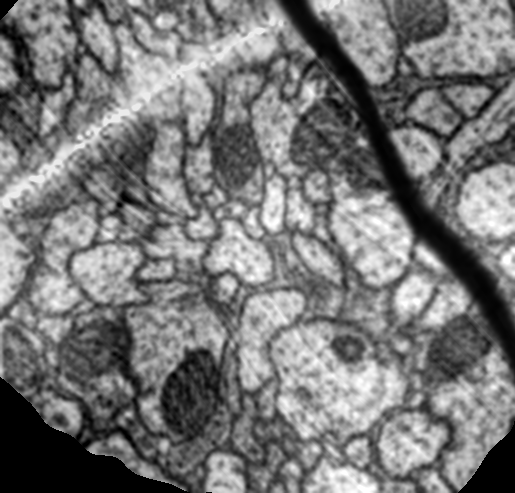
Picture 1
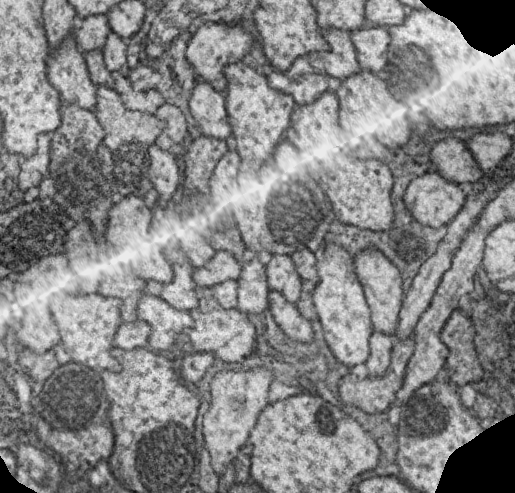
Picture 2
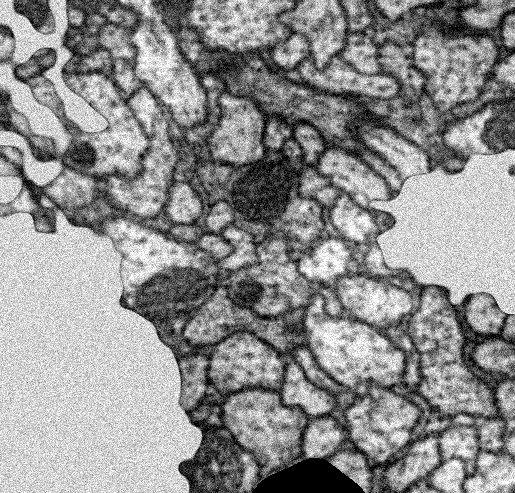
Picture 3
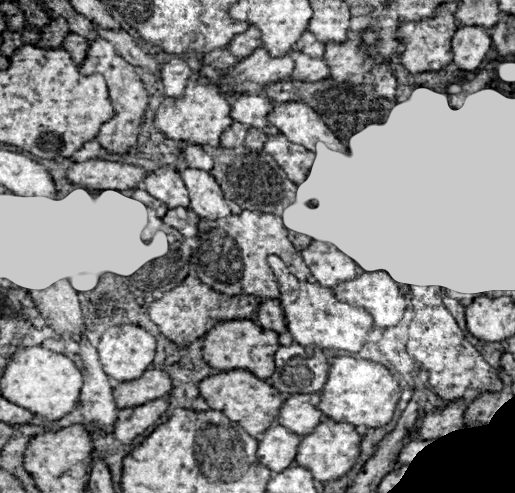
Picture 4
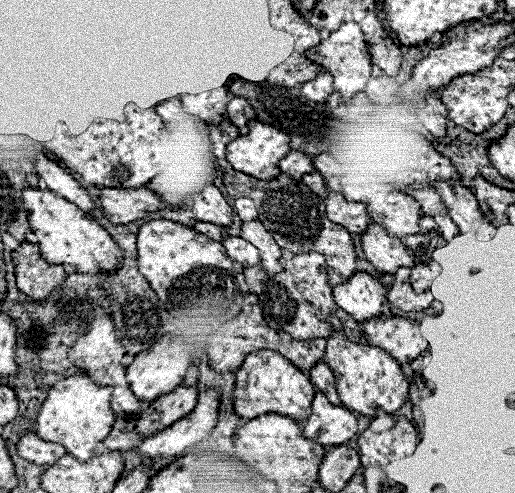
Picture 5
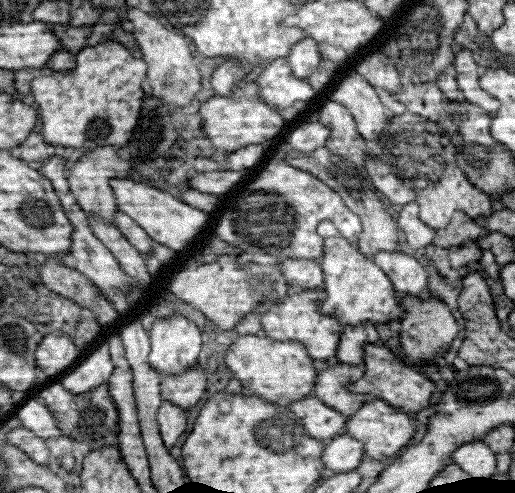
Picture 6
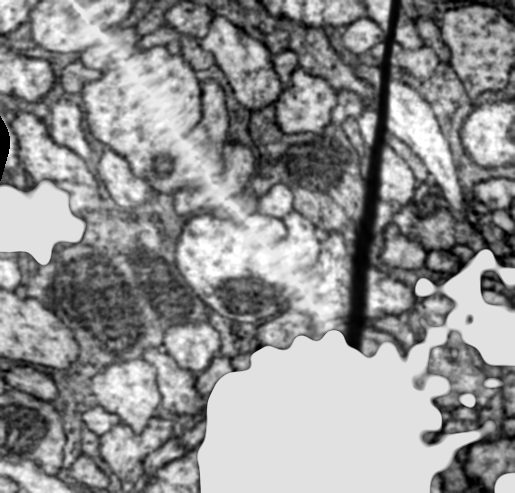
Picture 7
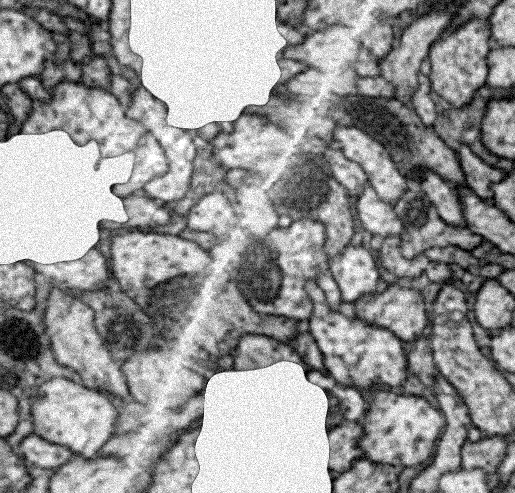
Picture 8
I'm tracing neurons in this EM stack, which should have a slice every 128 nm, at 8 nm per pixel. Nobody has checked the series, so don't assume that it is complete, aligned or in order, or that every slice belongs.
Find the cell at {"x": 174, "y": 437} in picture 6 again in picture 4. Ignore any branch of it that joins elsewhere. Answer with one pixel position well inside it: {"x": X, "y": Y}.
{"x": 131, "y": 422}

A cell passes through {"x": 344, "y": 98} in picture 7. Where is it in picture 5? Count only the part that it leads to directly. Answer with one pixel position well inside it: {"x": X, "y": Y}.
{"x": 297, "y": 164}

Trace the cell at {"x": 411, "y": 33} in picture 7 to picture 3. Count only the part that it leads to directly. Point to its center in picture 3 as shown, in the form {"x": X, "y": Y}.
{"x": 362, "y": 53}

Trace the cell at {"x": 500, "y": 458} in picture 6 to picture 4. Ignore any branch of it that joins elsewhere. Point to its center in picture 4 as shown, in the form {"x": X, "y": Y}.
{"x": 447, "y": 423}

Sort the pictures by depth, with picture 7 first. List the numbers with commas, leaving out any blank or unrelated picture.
7, 3, 5, 8, 4, 1, 2, 6

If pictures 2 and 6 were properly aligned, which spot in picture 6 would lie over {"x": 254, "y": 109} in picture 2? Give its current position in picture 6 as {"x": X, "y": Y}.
{"x": 367, "y": 296}

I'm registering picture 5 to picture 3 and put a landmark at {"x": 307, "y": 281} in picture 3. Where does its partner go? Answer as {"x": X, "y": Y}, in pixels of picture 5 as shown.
{"x": 338, "y": 307}

